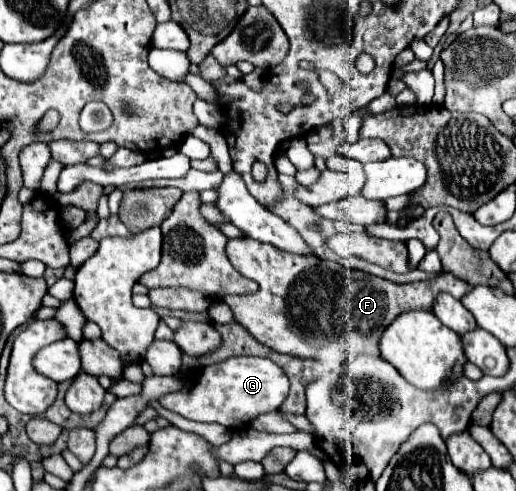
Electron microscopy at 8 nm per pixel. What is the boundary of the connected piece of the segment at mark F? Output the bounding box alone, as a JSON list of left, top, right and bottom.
[222,236,473,360]

